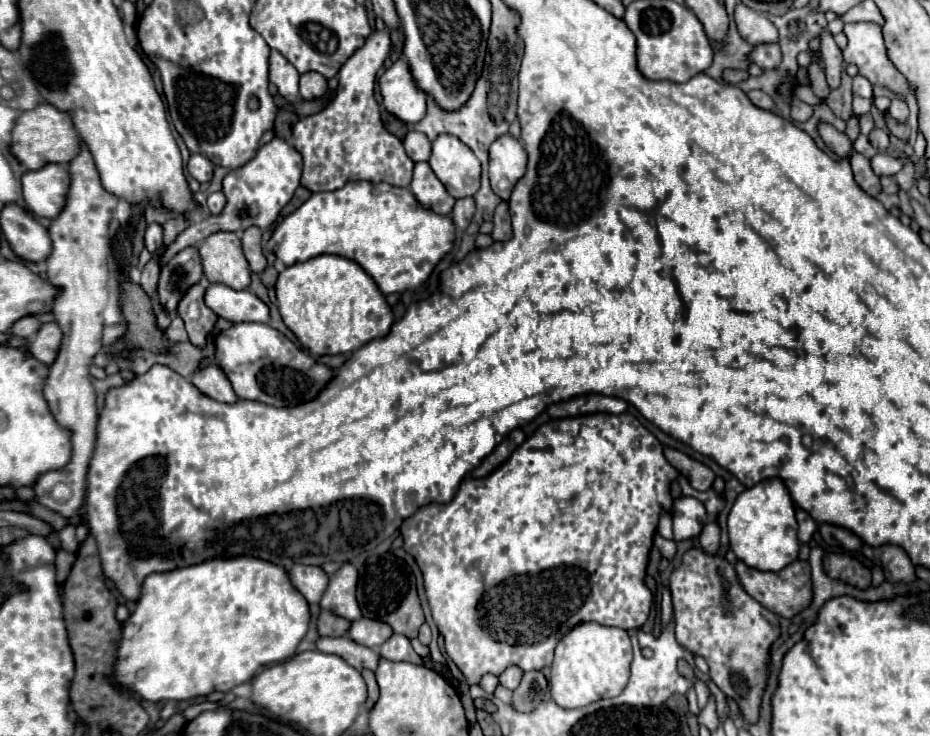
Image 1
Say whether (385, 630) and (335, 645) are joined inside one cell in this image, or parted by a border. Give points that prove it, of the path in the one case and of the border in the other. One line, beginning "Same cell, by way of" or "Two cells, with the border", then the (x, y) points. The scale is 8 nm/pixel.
Two cells, with the border (347, 636), (350, 639), (353, 639), (356, 643), (364, 645), (364, 647), (376, 649)

